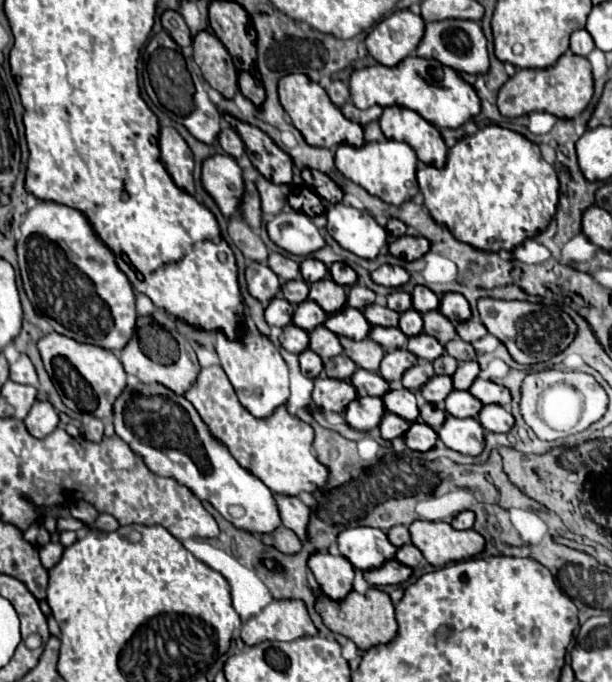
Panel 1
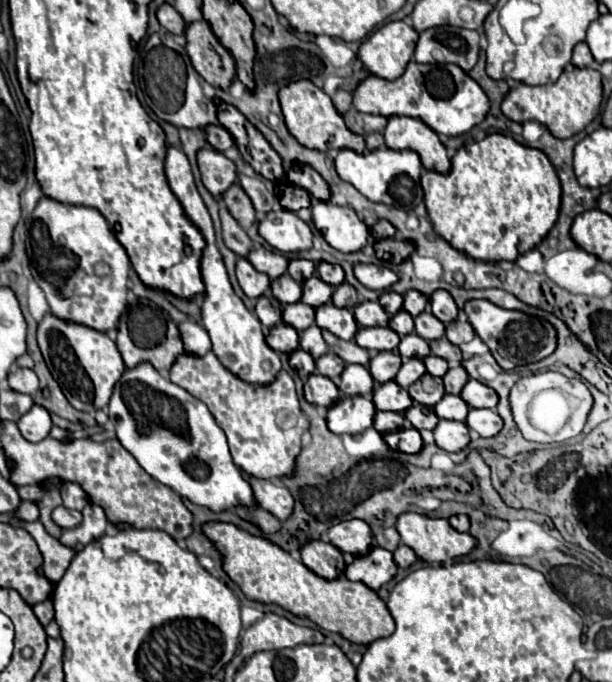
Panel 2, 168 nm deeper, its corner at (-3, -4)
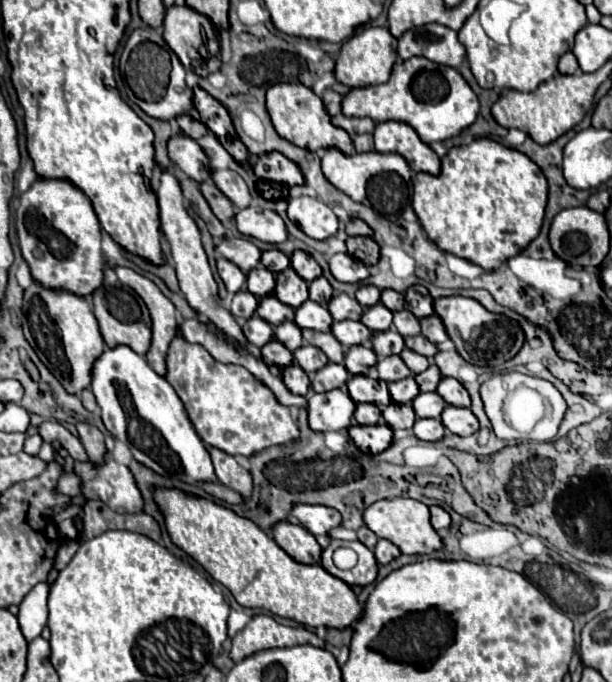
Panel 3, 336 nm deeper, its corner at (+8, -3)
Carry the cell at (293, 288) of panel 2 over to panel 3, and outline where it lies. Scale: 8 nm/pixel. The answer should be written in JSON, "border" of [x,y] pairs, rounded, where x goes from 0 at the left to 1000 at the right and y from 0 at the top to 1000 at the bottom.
{"border":[[[426,389],[420,394],[410,394],[404,400],[404,427],[413,430],[417,435],[446,433],[449,430],[449,403]]]}

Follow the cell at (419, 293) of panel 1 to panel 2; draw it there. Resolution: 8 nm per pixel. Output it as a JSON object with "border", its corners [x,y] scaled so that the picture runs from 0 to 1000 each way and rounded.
{"border":[[[667,425],[667,428],[660,431],[660,455],[663,455],[667,460],[680,463],[680,460],[693,457],[696,449],[699,449],[699,437],[696,437],[690,428],[683,428],[683,425]]]}

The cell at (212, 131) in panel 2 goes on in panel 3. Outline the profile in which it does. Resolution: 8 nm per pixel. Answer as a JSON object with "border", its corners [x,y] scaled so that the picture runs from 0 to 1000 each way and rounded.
{"border":[[[309,169],[289,172],[289,183],[292,183],[296,192],[299,192],[302,198],[309,198],[312,204],[325,204],[325,201],[332,201],[332,198],[338,195],[338,186],[335,186],[328,177],[322,177],[322,174],[309,172]]]}

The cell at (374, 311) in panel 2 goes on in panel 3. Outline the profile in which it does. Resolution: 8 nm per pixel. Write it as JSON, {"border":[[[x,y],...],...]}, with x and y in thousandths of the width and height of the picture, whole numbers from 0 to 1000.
{"border":[[[547,430],[538,444],[534,444],[538,459],[544,462],[547,471],[560,471],[560,468],[574,468],[574,471],[587,471],[593,462],[593,450],[570,435],[567,430]]]}

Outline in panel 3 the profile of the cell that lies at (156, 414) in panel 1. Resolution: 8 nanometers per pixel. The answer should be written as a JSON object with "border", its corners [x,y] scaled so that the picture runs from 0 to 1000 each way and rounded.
{"border":[[[208,506],[175,509],[165,523],[152,529],[149,570],[165,597],[172,626],[214,658],[227,679],[260,696],[292,699],[306,708],[355,705],[345,670],[315,629],[299,588],[286,570],[240,535],[237,523],[224,521]]]}

